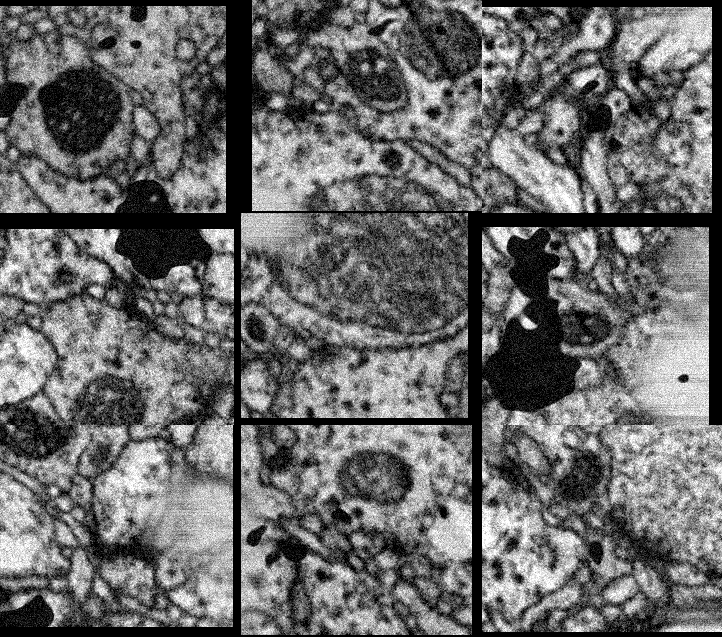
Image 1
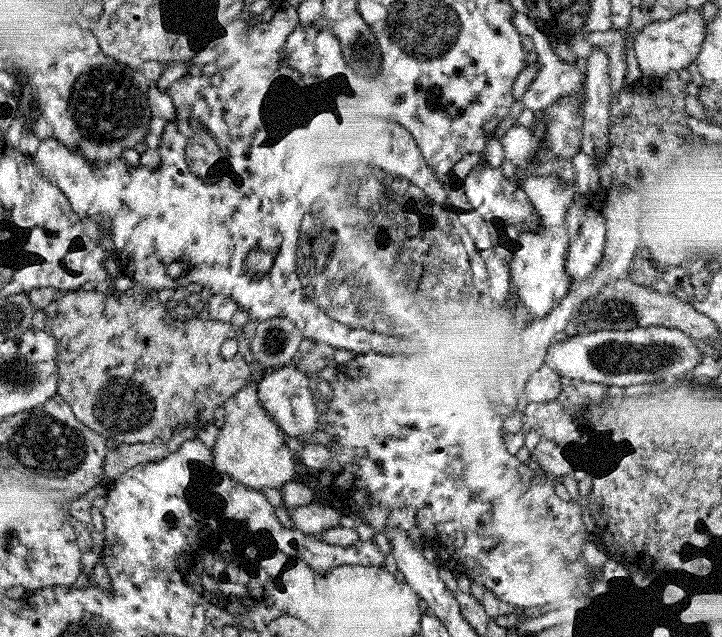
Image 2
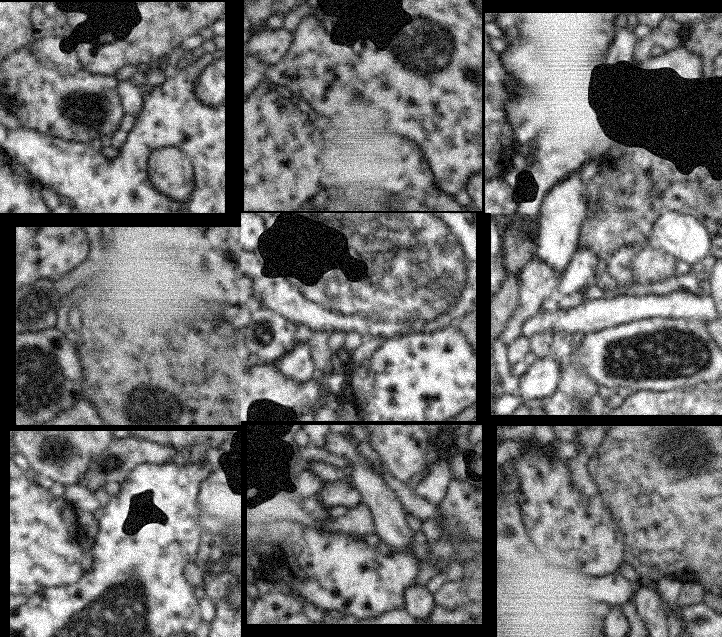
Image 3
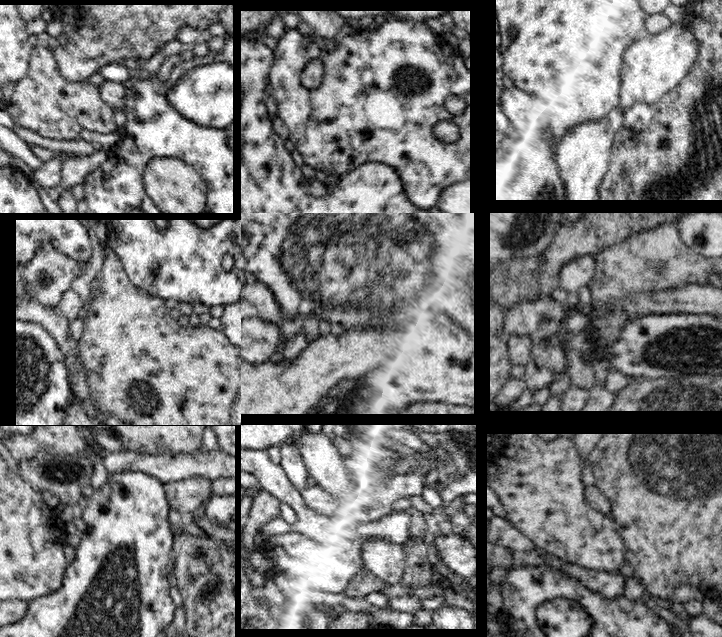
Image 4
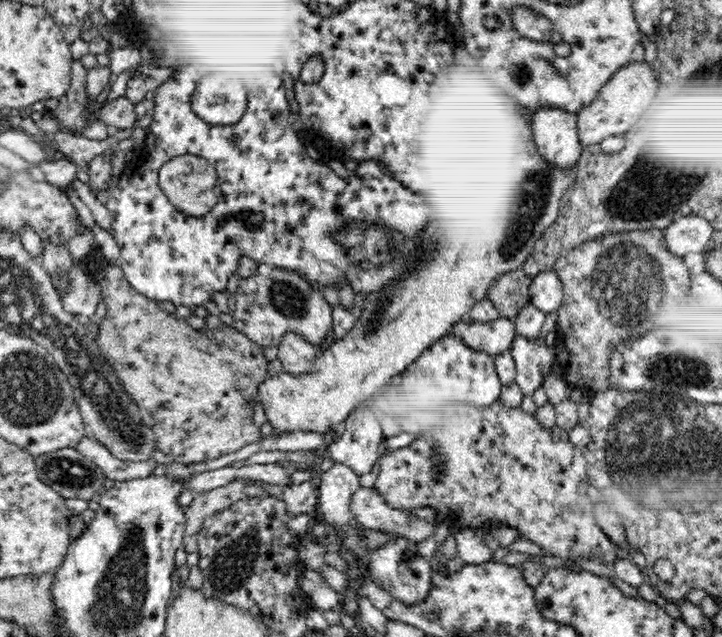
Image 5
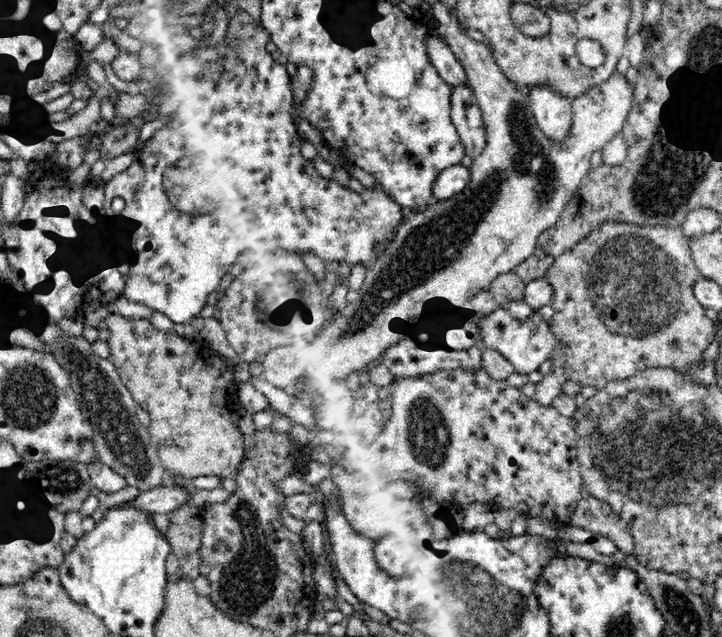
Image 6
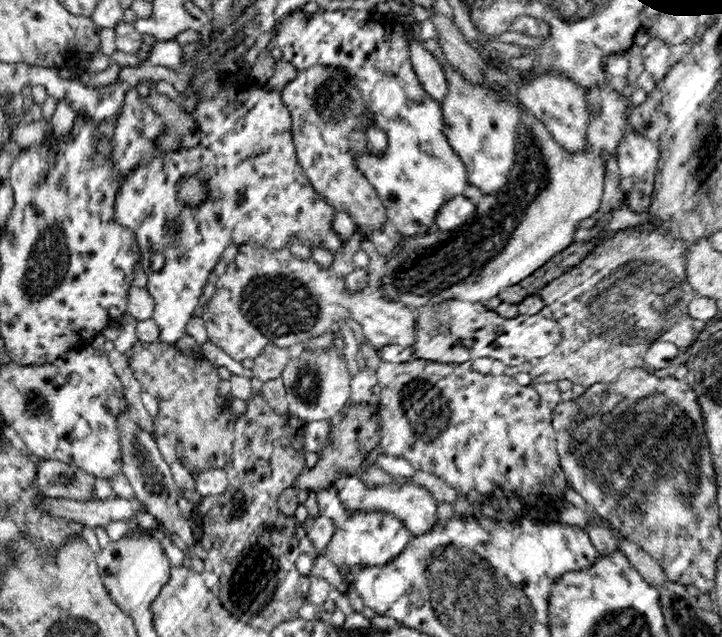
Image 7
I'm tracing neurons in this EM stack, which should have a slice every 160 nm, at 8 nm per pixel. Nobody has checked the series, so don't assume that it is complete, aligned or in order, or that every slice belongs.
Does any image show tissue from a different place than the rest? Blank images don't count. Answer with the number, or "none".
none

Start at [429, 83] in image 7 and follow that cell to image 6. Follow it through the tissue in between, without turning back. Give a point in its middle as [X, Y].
[449, 68]

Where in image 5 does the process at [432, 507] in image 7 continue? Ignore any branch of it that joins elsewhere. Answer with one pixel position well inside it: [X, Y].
[371, 512]

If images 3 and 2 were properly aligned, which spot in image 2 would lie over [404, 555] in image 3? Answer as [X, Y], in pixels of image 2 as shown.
[412, 570]

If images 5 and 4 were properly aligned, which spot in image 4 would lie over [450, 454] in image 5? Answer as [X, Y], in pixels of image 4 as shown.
[426, 439]

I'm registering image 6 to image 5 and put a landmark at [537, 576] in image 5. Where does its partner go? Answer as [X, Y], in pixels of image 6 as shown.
[519, 557]

